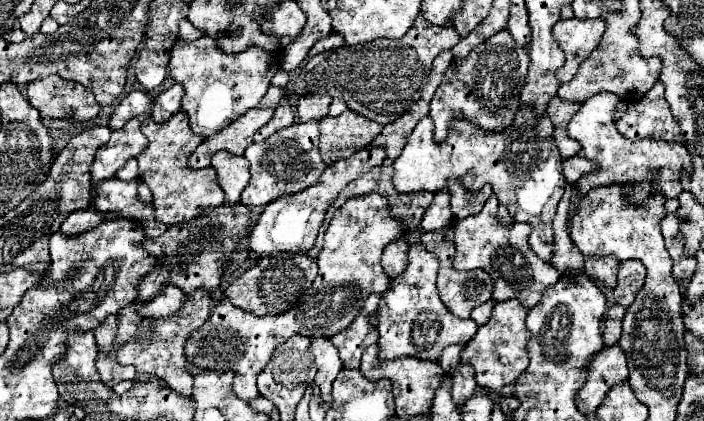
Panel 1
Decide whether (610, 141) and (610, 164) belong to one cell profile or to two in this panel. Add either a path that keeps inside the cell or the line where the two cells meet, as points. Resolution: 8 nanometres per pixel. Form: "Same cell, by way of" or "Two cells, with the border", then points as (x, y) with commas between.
Same cell, by way of (609, 153)

